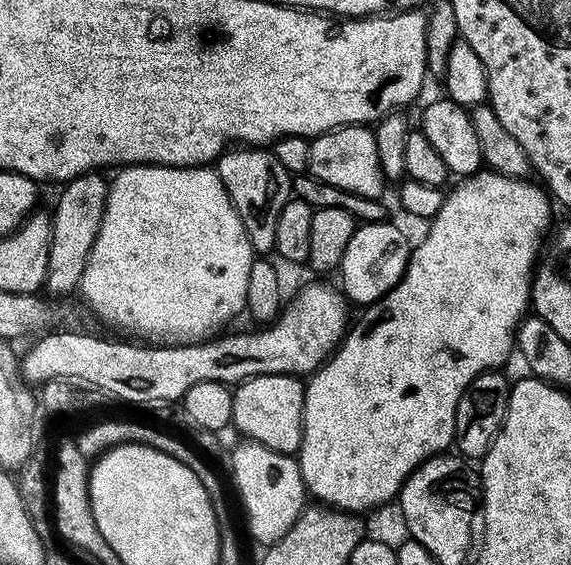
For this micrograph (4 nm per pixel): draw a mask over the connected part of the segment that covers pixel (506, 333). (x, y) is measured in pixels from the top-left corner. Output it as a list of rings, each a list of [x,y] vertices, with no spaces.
[[[480,169],[476,171],[474,175],[468,175],[466,177],[460,178],[458,182],[456,182],[459,184],[457,184],[456,187],[452,189],[452,191],[448,190],[446,192],[443,204],[441,205],[441,209],[436,213],[434,219],[430,220],[428,227],[431,228],[428,229],[427,236],[425,236],[419,244],[417,244],[417,242],[414,244],[407,268],[405,269],[404,275],[401,277],[399,284],[391,291],[381,296],[381,298],[375,303],[368,306],[366,310],[362,312],[364,315],[361,316],[360,319],[356,321],[356,323],[354,320],[353,326],[350,328],[350,330],[348,330],[343,342],[339,344],[334,354],[328,358],[327,362],[324,363],[318,371],[314,372],[314,374],[312,374],[310,378],[306,380],[305,390],[303,393],[303,440],[299,446],[297,458],[299,461],[299,468],[301,469],[301,477],[303,478],[304,488],[306,488],[310,494],[312,491],[312,493],[315,494],[317,498],[319,498],[316,500],[318,500],[320,504],[330,505],[332,508],[336,508],[345,512],[367,513],[374,508],[379,508],[383,503],[392,502],[392,500],[398,496],[398,493],[402,489],[405,480],[410,477],[412,473],[415,472],[415,470],[418,469],[426,459],[431,458],[433,455],[438,455],[440,453],[446,452],[448,448],[454,444],[455,410],[457,409],[457,405],[461,401],[461,397],[465,393],[467,386],[471,384],[472,381],[475,380],[480,373],[482,373],[482,371],[502,368],[504,366],[502,363],[505,362],[506,359],[510,357],[510,355],[513,355],[513,348],[515,347],[515,329],[519,326],[519,322],[521,322],[521,320],[528,314],[529,304],[531,301],[531,281],[533,278],[533,272],[537,266],[537,260],[540,258],[541,248],[545,243],[545,236],[552,230],[552,200],[549,198],[548,192],[544,190],[544,188],[540,186],[538,182],[535,182],[536,184],[527,182],[531,181],[528,181],[526,178],[514,179],[511,175],[502,175],[501,172],[492,171],[490,169]]]

